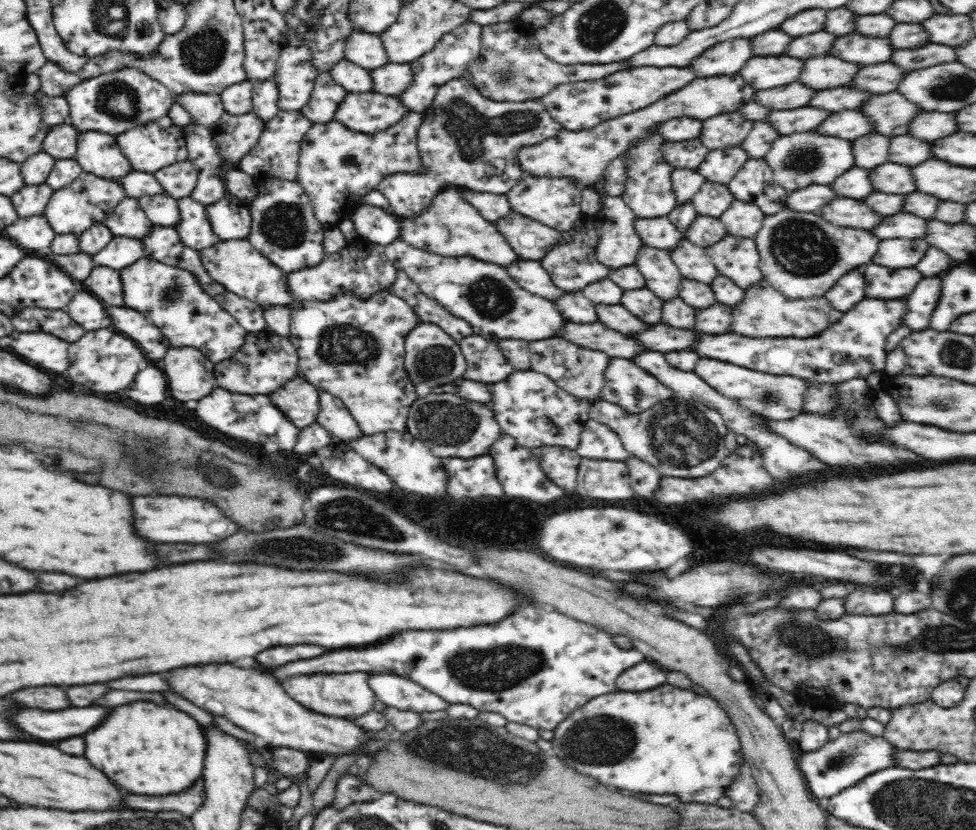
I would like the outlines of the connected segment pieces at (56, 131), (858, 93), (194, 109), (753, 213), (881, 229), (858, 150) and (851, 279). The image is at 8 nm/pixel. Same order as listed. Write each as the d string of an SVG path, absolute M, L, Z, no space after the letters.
M62 123L49 129L40 150L55 159L74 158L78 146L78 133L74 125Z
M832 88L832 90L820 90L810 106L814 108L826 108L830 112L840 112L840 110L854 110L860 108L860 104L864 104L866 100L870 100L870 92L862 92L862 90L854 90L854 88Z
M198 92L172 94L174 102L180 103L191 116L192 123L212 128L225 113L220 95L204 95Z
M735 199L719 219L724 223L727 235L754 239L764 217L762 209L754 203Z
M894 214L888 216L886 222L880 222L872 234L876 234L880 240L886 238L922 238L926 234L928 220L916 218L914 214Z
M876 133L856 139L852 144L852 155L856 168L872 170L888 162L888 146L890 140Z
M862 270L844 273L826 292L825 297L833 309L845 313L866 298L866 281Z

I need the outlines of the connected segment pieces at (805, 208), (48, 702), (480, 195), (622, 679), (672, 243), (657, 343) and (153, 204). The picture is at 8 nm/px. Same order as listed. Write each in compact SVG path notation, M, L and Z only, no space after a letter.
M814 184L797 191L791 191L785 204L786 208L798 212L818 213L824 204L838 198L837 193L830 186Z
M36 686L36 688L22 688L10 694L12 700L20 702L28 708L42 708L42 710L64 710L70 708L70 702L62 688L58 686Z
M459 188L459 192L465 194L467 202L490 222L497 222L512 212L507 194L491 194L488 192L475 192L469 189Z
M640 662L640 664L628 668L626 672L622 672L618 676L616 686L620 690L638 690L638 692L642 692L642 690L650 690L654 686L660 686L664 682L666 682L666 674L660 668L656 668L648 662Z
M666 216L658 218L638 218L634 222L638 235L642 237L646 246L658 250L672 250L684 235L677 226Z
M656 324L646 332L636 336L644 346L654 352L667 353L674 350L696 350L696 332L694 330L678 330L672 326Z
M168 195L142 196L138 203L150 222L156 226L176 226L180 220L180 209L176 199Z

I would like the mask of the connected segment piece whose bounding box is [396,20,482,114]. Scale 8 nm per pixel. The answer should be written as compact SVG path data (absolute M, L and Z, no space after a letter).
M468 20L452 30L452 32L444 34L440 41L437 42L437 46L434 46L430 52L411 62L410 67L412 67L412 73L414 73L414 80L402 94L396 96L408 107L408 112L424 114L432 104L432 100L442 84L463 76L480 54L481 36L482 26Z

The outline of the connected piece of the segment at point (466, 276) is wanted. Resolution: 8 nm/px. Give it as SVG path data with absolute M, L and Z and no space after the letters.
M402 239L385 246L385 255L397 270L403 270L428 298L436 300L454 316L472 325L473 334L494 341L524 339L539 341L552 338L566 324L556 304L532 294L510 277L506 267L470 256L446 256L406 243Z

